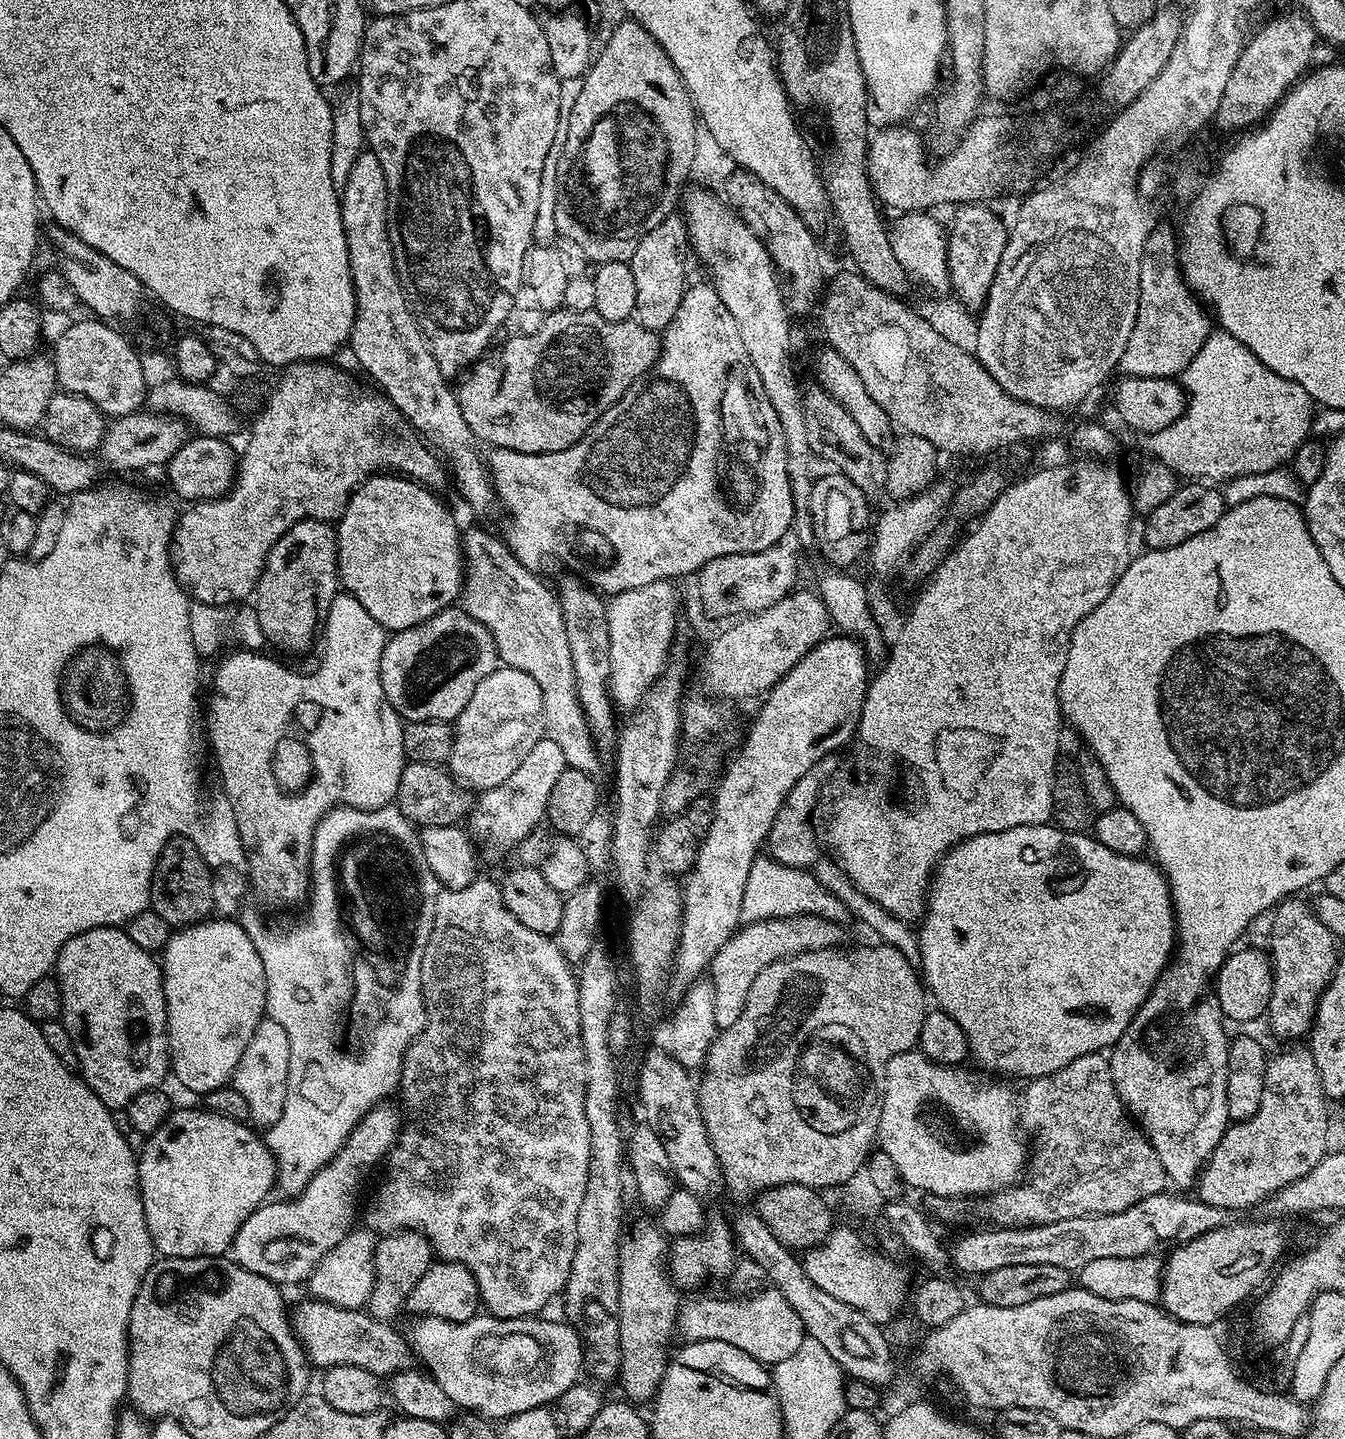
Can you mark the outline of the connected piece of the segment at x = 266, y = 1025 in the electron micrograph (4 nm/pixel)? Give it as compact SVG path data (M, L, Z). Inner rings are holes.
M265 1018L258 1022L258 1030L254 1030L254 1038L250 1038L250 1043L246 1046L242 1058L232 1075L230 1086L246 1098L248 1107L248 1120L251 1121L257 1129L267 1130L272 1127L278 1118L282 1118L282 1110L286 1102L286 1086L288 1085L288 1071L290 1070L290 1038L286 1038L286 1030L278 1026L271 1018Z

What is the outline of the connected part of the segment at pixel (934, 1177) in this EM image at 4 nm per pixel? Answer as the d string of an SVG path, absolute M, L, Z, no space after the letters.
M919 1050L903 1052L894 1058L886 1066L884 1075L884 1101L882 1102L882 1118L880 1119L880 1130L878 1133L879 1151L890 1154L894 1166L898 1166L898 1174L902 1174L905 1185L909 1189L917 1188L920 1194L930 1196L947 1196L949 1198L969 1198L968 1196L987 1197L993 1192L1002 1192L1006 1188L1013 1187L1025 1175L1026 1161L1030 1156L1030 1148L1022 1131L1020 1122L1020 1104L1018 1096L1012 1093L1011 1083L1000 1078L989 1078L987 1075L979 1074L975 1076L972 1072L963 1072L965 1069L960 1066L949 1066L946 1064L936 1064L930 1058L926 1058Z

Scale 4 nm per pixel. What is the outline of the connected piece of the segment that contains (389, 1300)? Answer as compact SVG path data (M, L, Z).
M389 1232L381 1235L376 1242L374 1250L374 1270L376 1281L366 1305L367 1311L377 1320L391 1321L391 1316L396 1316L405 1311L410 1290L418 1286L418 1282L426 1274L426 1270L434 1262L432 1244L424 1237L423 1232Z

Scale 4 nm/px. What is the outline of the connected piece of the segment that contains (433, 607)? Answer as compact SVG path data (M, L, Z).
M377 474L369 476L351 496L348 497L348 505L344 508L344 513L340 515L338 523L335 525L336 530L336 571L338 573L339 583L343 591L348 592L362 606L366 606L370 618L378 622L389 633L401 632L415 624L426 622L434 614L443 612L445 608L451 608L461 599L462 589L464 587L464 553L462 551L462 528L456 525L454 517L448 513L448 508L439 500L437 493L433 489L425 488L423 484L416 480L409 480L407 476L399 474Z

